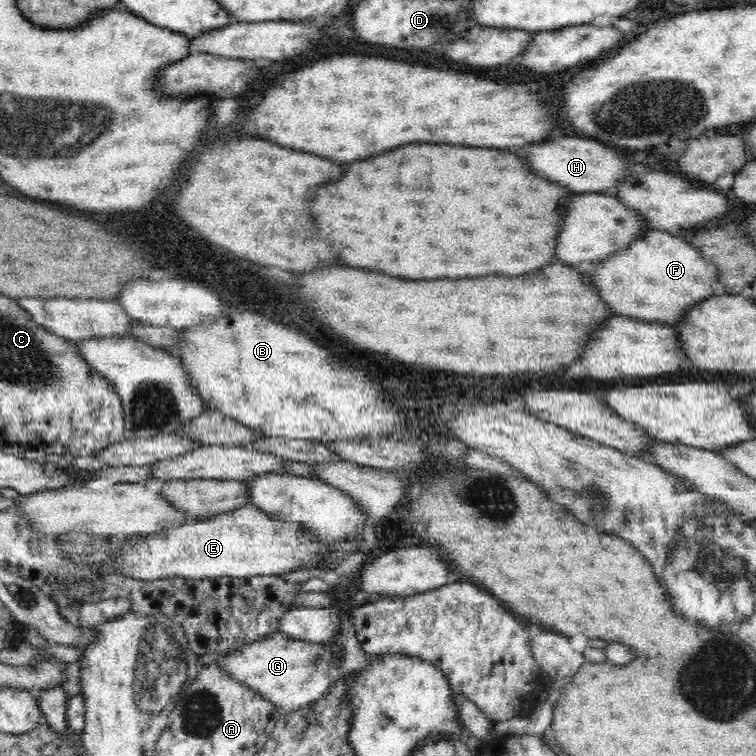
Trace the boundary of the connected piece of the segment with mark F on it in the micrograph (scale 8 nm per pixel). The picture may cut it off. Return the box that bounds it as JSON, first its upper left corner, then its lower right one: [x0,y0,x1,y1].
[581,229,724,326]

